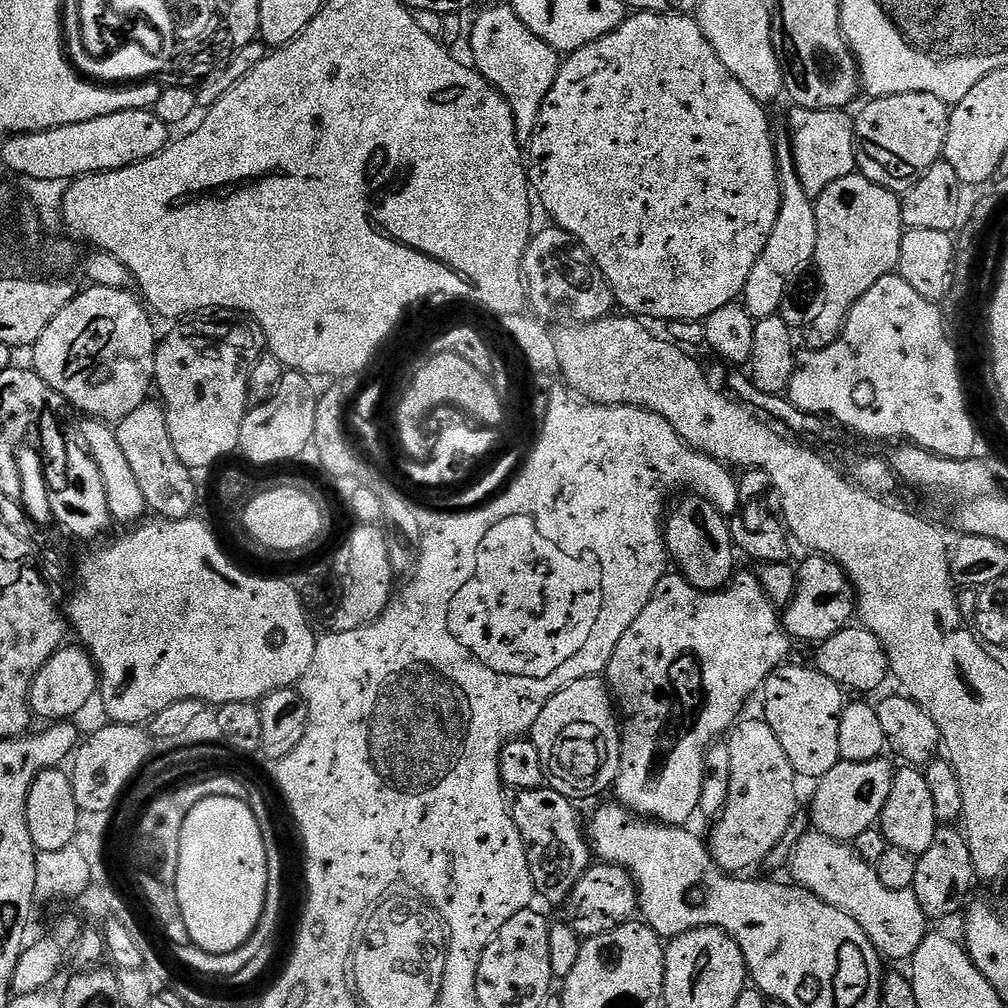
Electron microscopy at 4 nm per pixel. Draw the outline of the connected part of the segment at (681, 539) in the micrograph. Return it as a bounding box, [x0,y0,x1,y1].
[664,494,734,592]

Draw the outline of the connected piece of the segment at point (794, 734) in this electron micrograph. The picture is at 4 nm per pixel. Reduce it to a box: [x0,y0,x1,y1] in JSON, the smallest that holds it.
[762,664,846,782]

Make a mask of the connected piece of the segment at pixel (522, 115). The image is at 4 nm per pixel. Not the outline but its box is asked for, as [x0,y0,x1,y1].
[466,3,562,142]

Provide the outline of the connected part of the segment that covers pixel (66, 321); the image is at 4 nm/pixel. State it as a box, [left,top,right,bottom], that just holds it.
[31,286,158,422]

